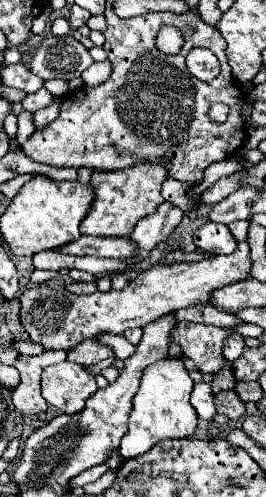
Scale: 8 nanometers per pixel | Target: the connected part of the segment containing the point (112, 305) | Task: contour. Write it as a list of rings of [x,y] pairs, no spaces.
[[[240,242],[236,252],[230,256],[216,256],[202,262],[180,262],[170,266],[156,264],[150,270],[140,272],[124,290],[76,296],[68,290],[38,286],[20,294],[20,322],[34,344],[40,344],[44,350],[68,352],[80,342],[94,340],[104,332],[122,334],[128,328],[144,328],[144,324],[154,322],[164,314],[194,306],[198,302],[210,302],[210,294],[214,290],[246,280],[250,266],[250,248],[246,242]]]

